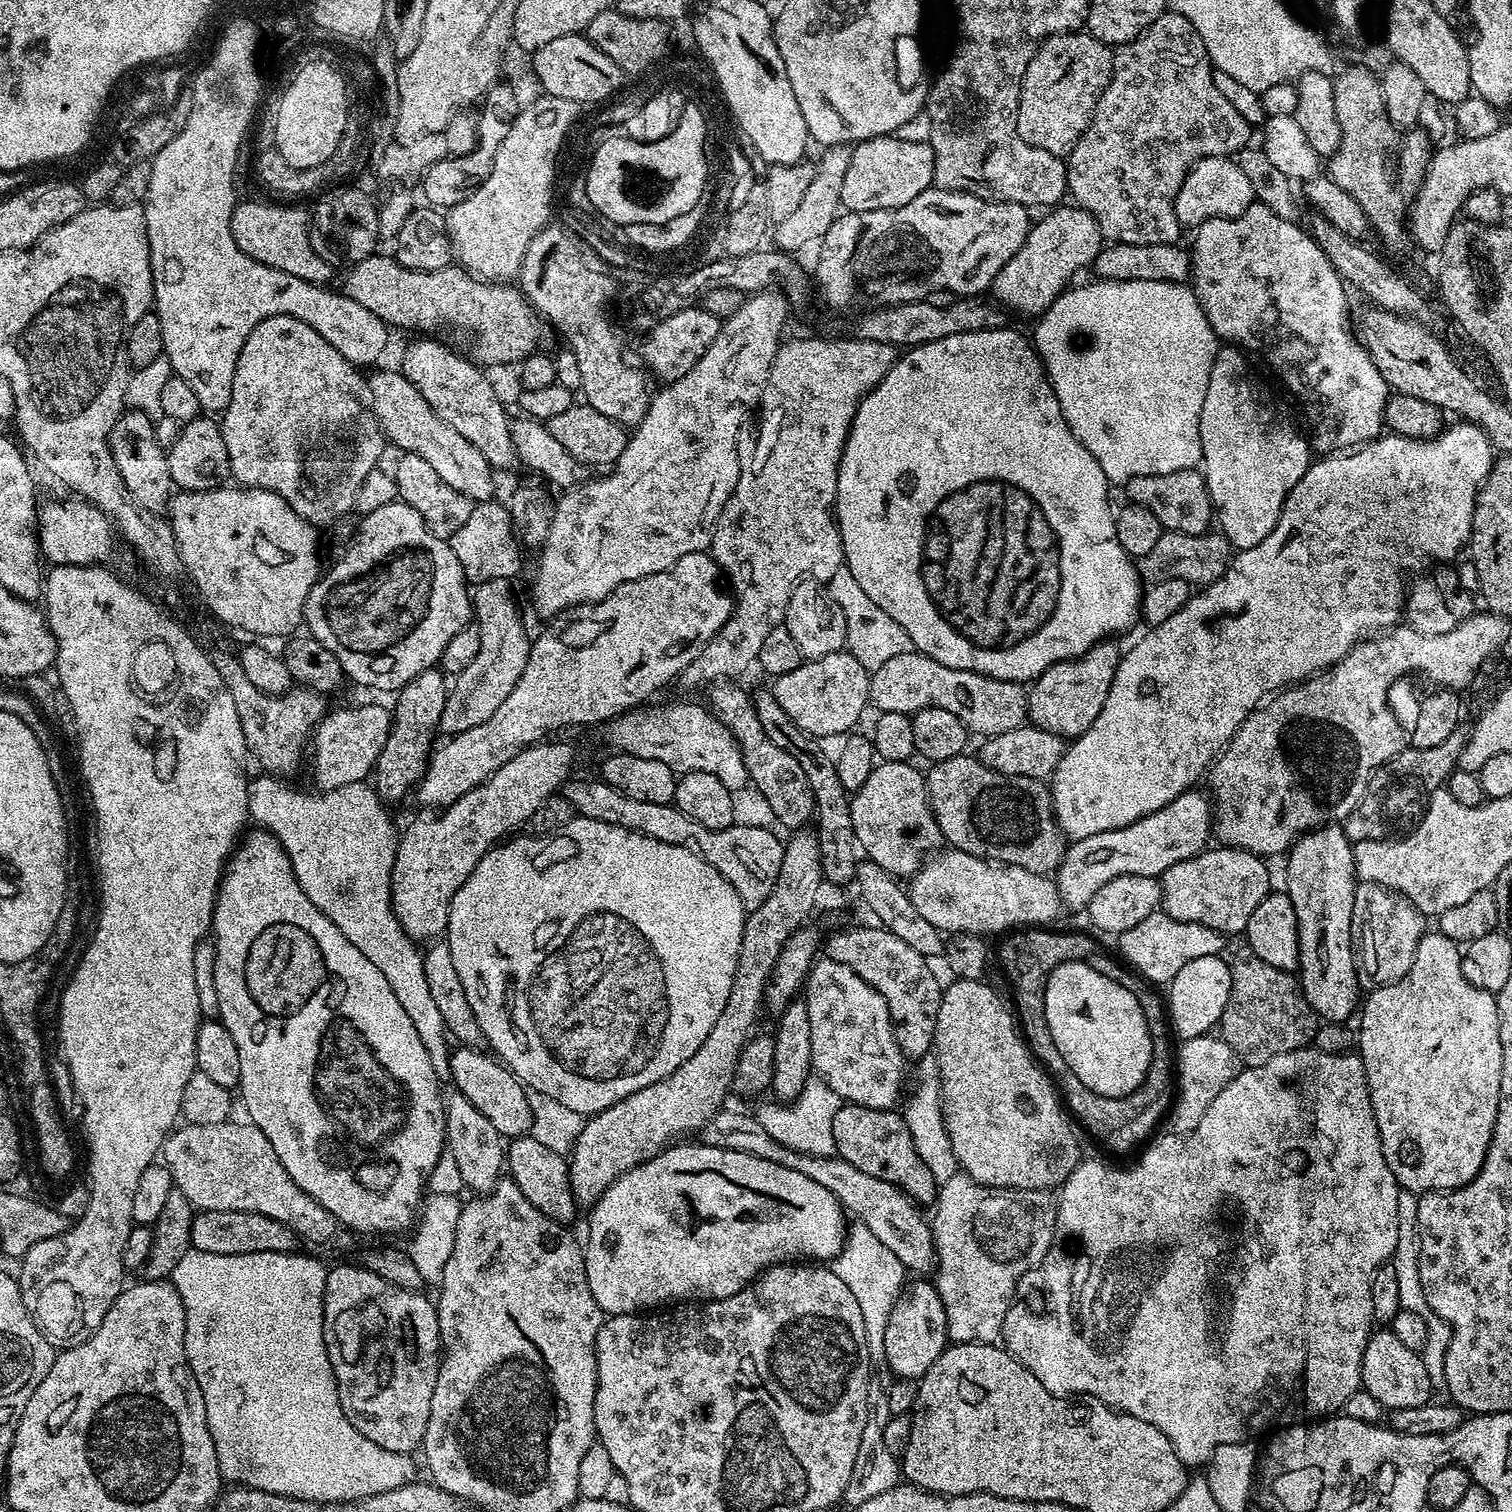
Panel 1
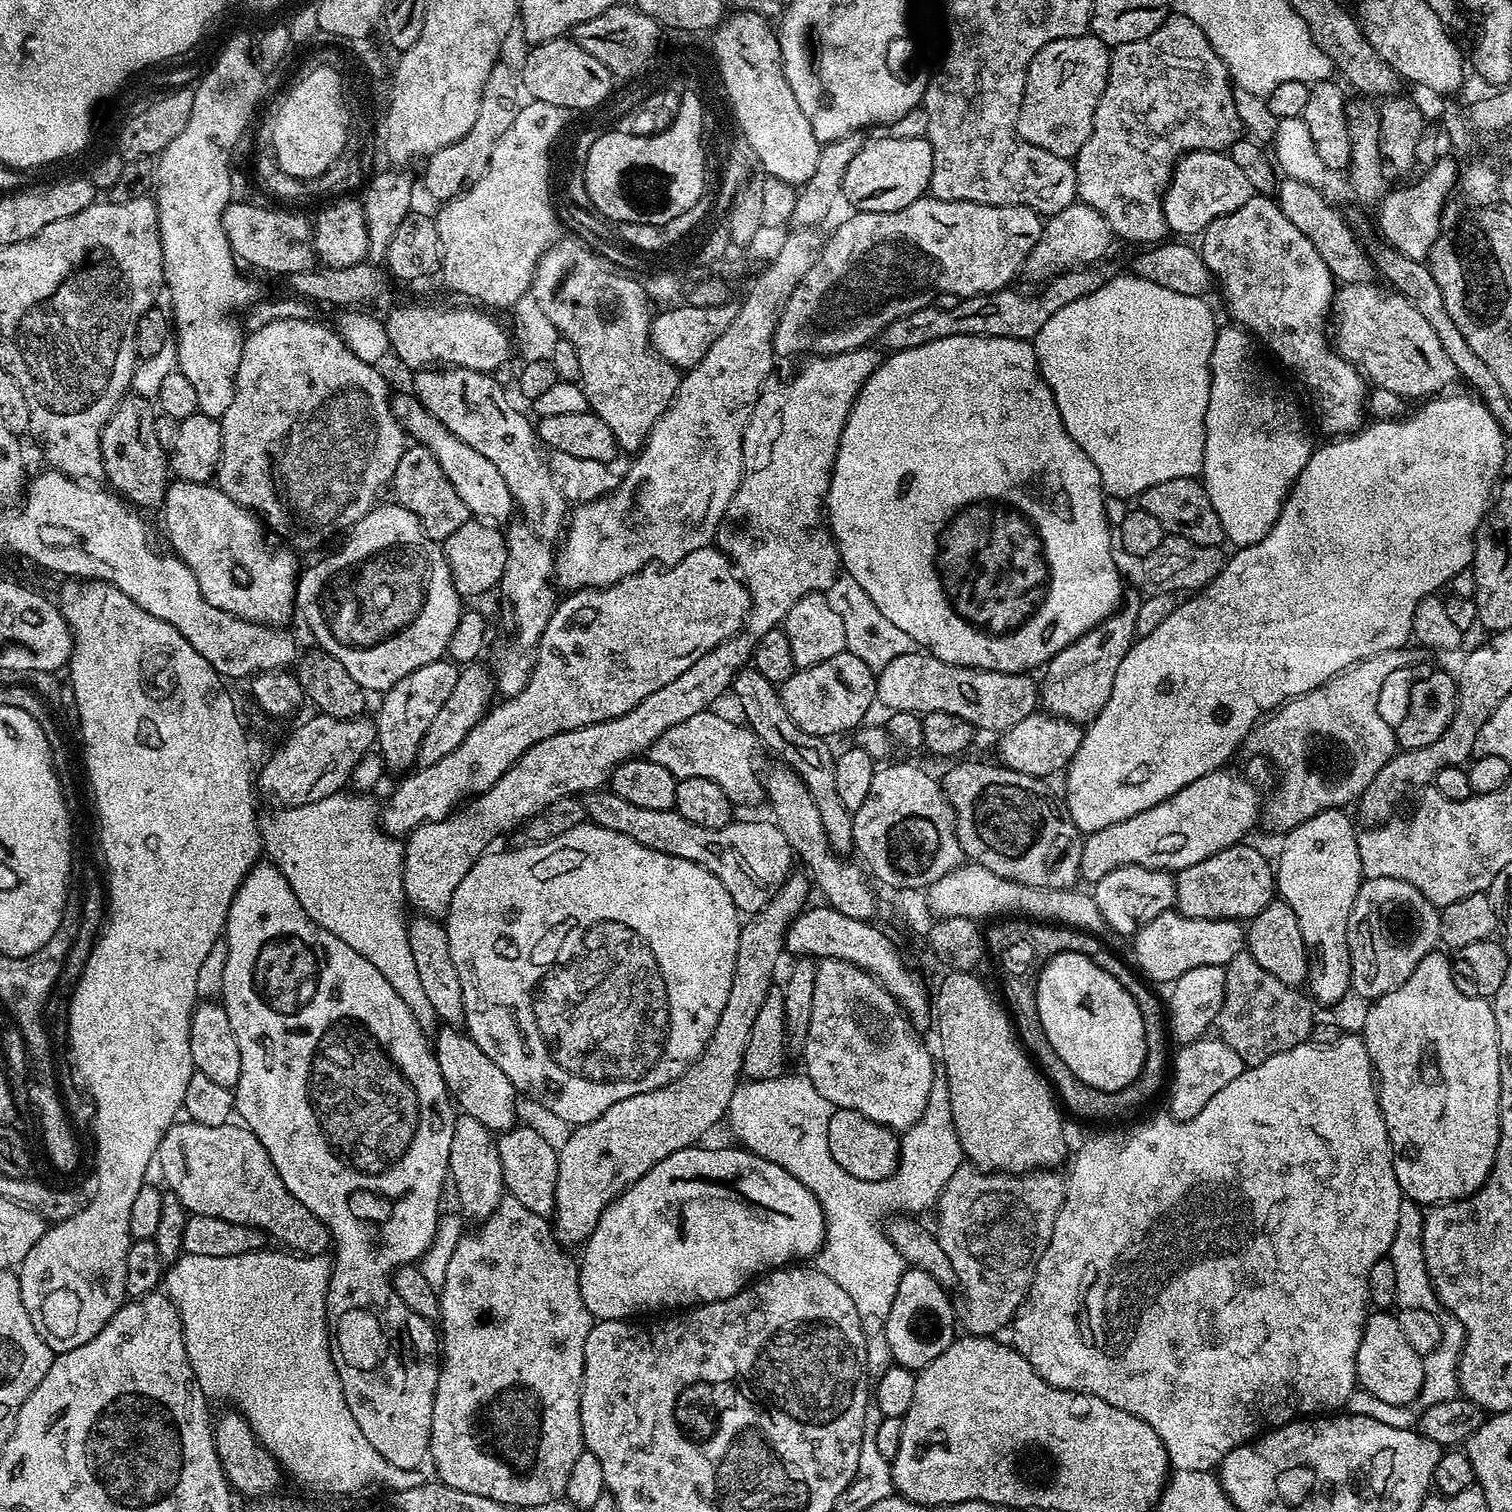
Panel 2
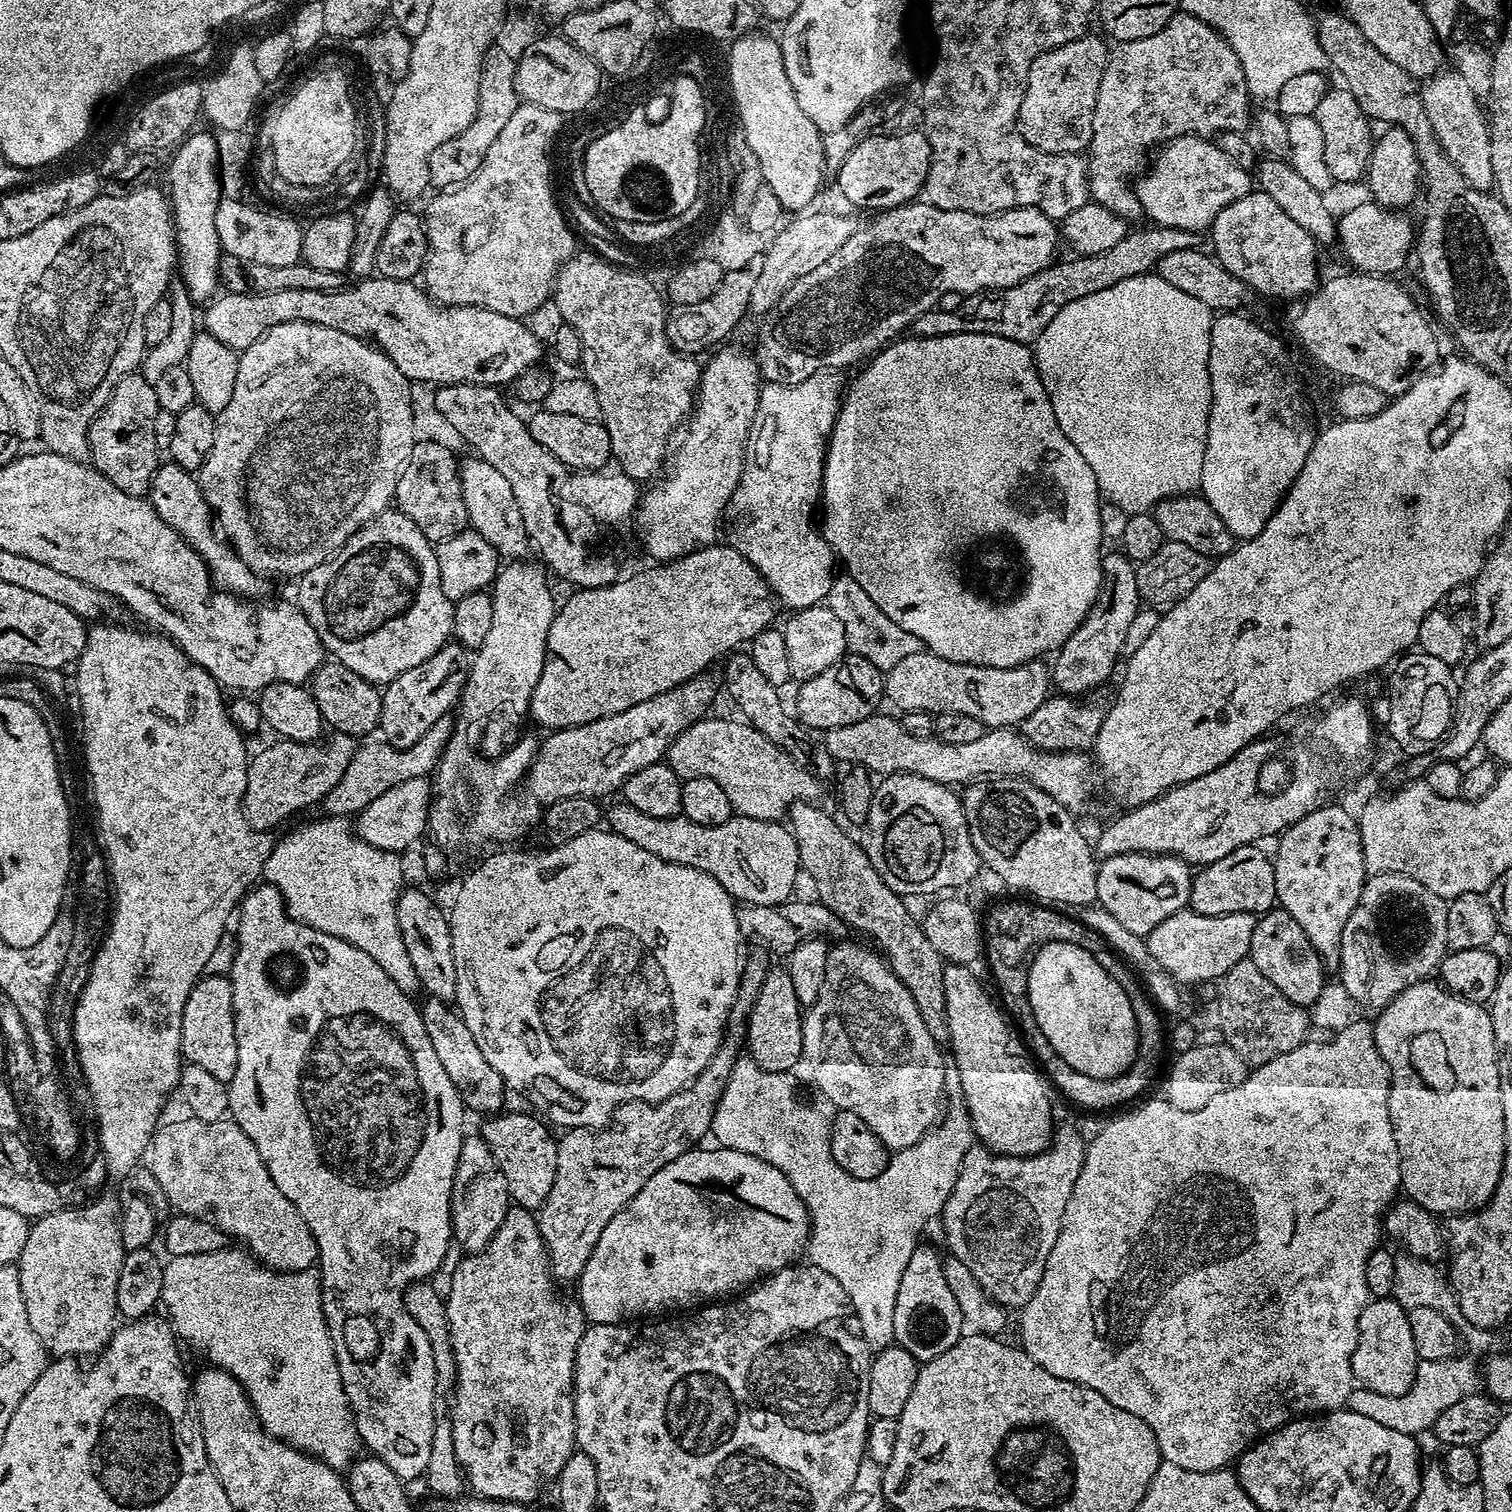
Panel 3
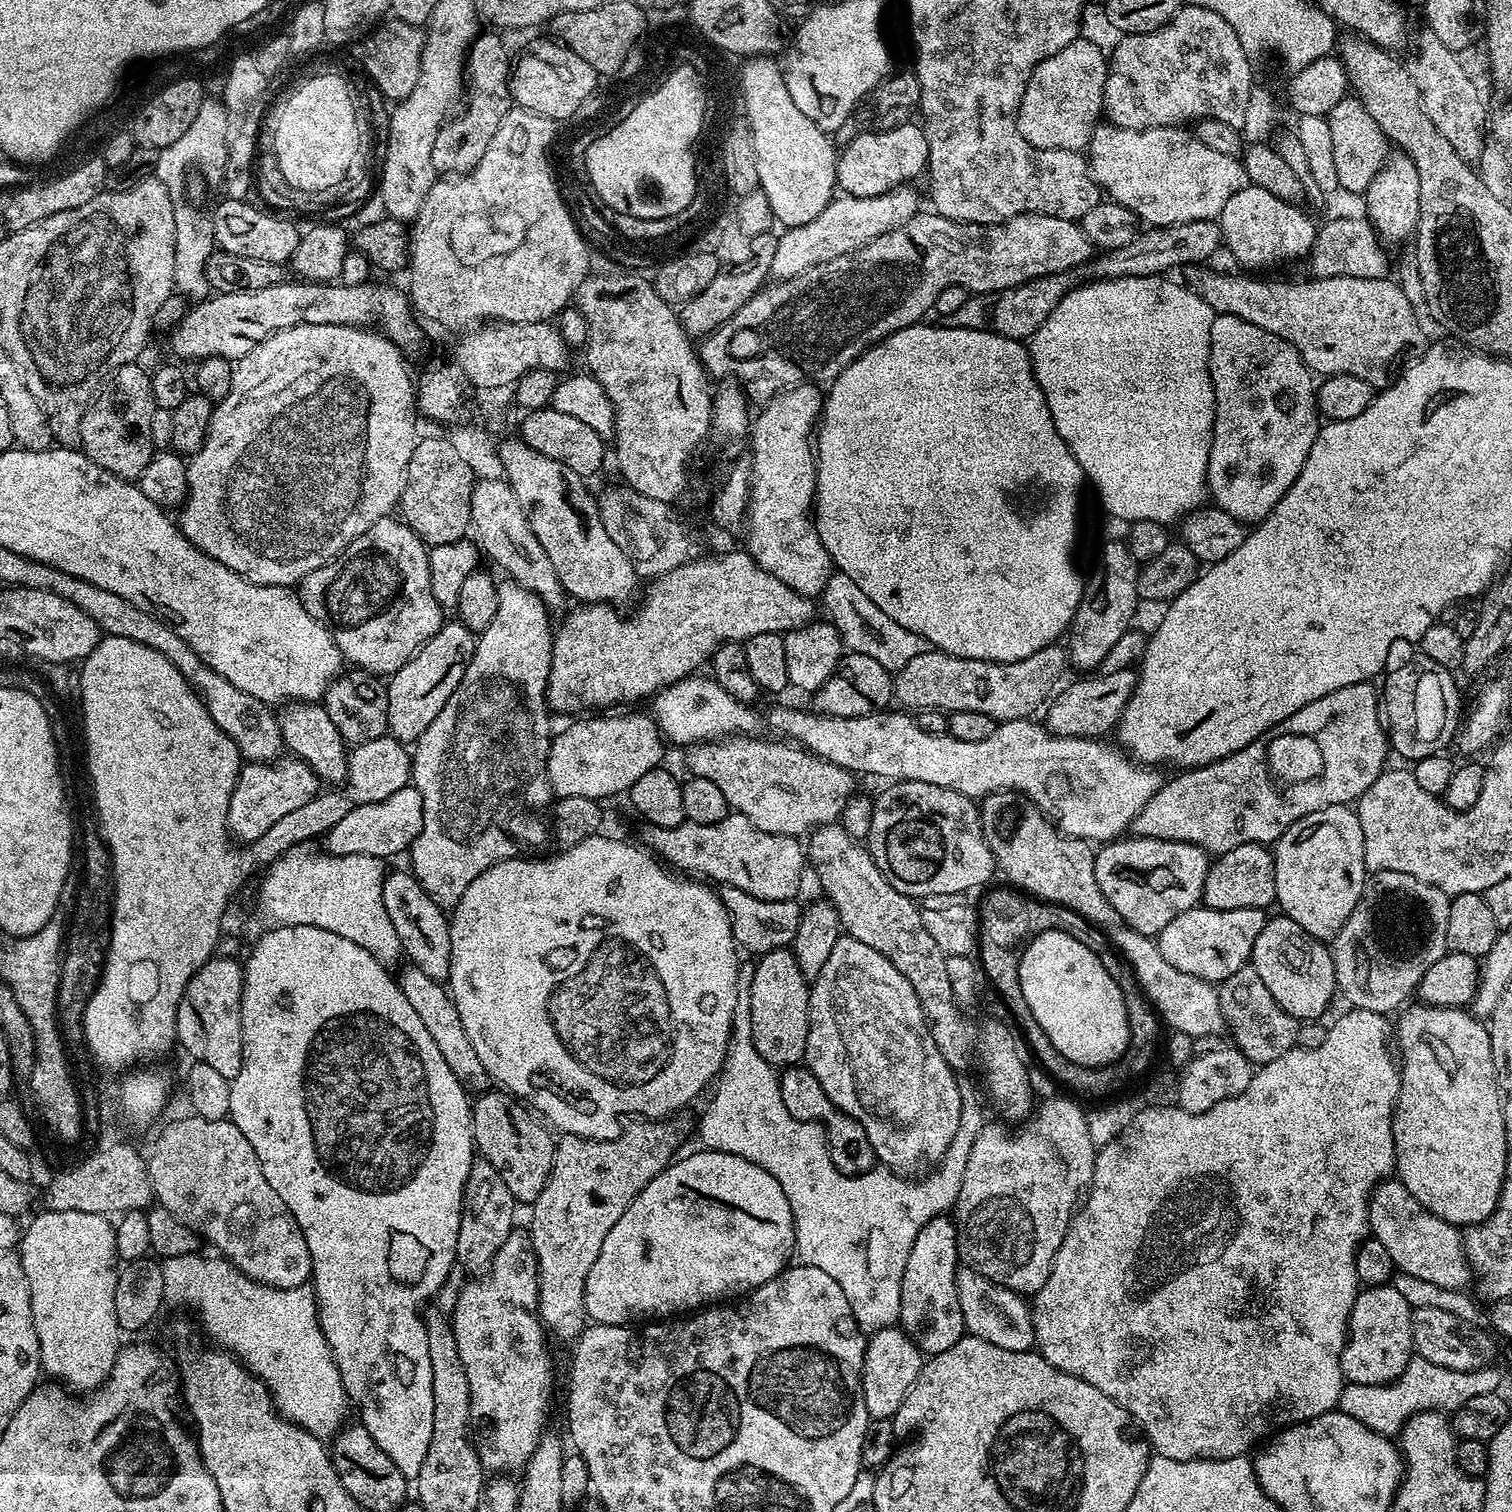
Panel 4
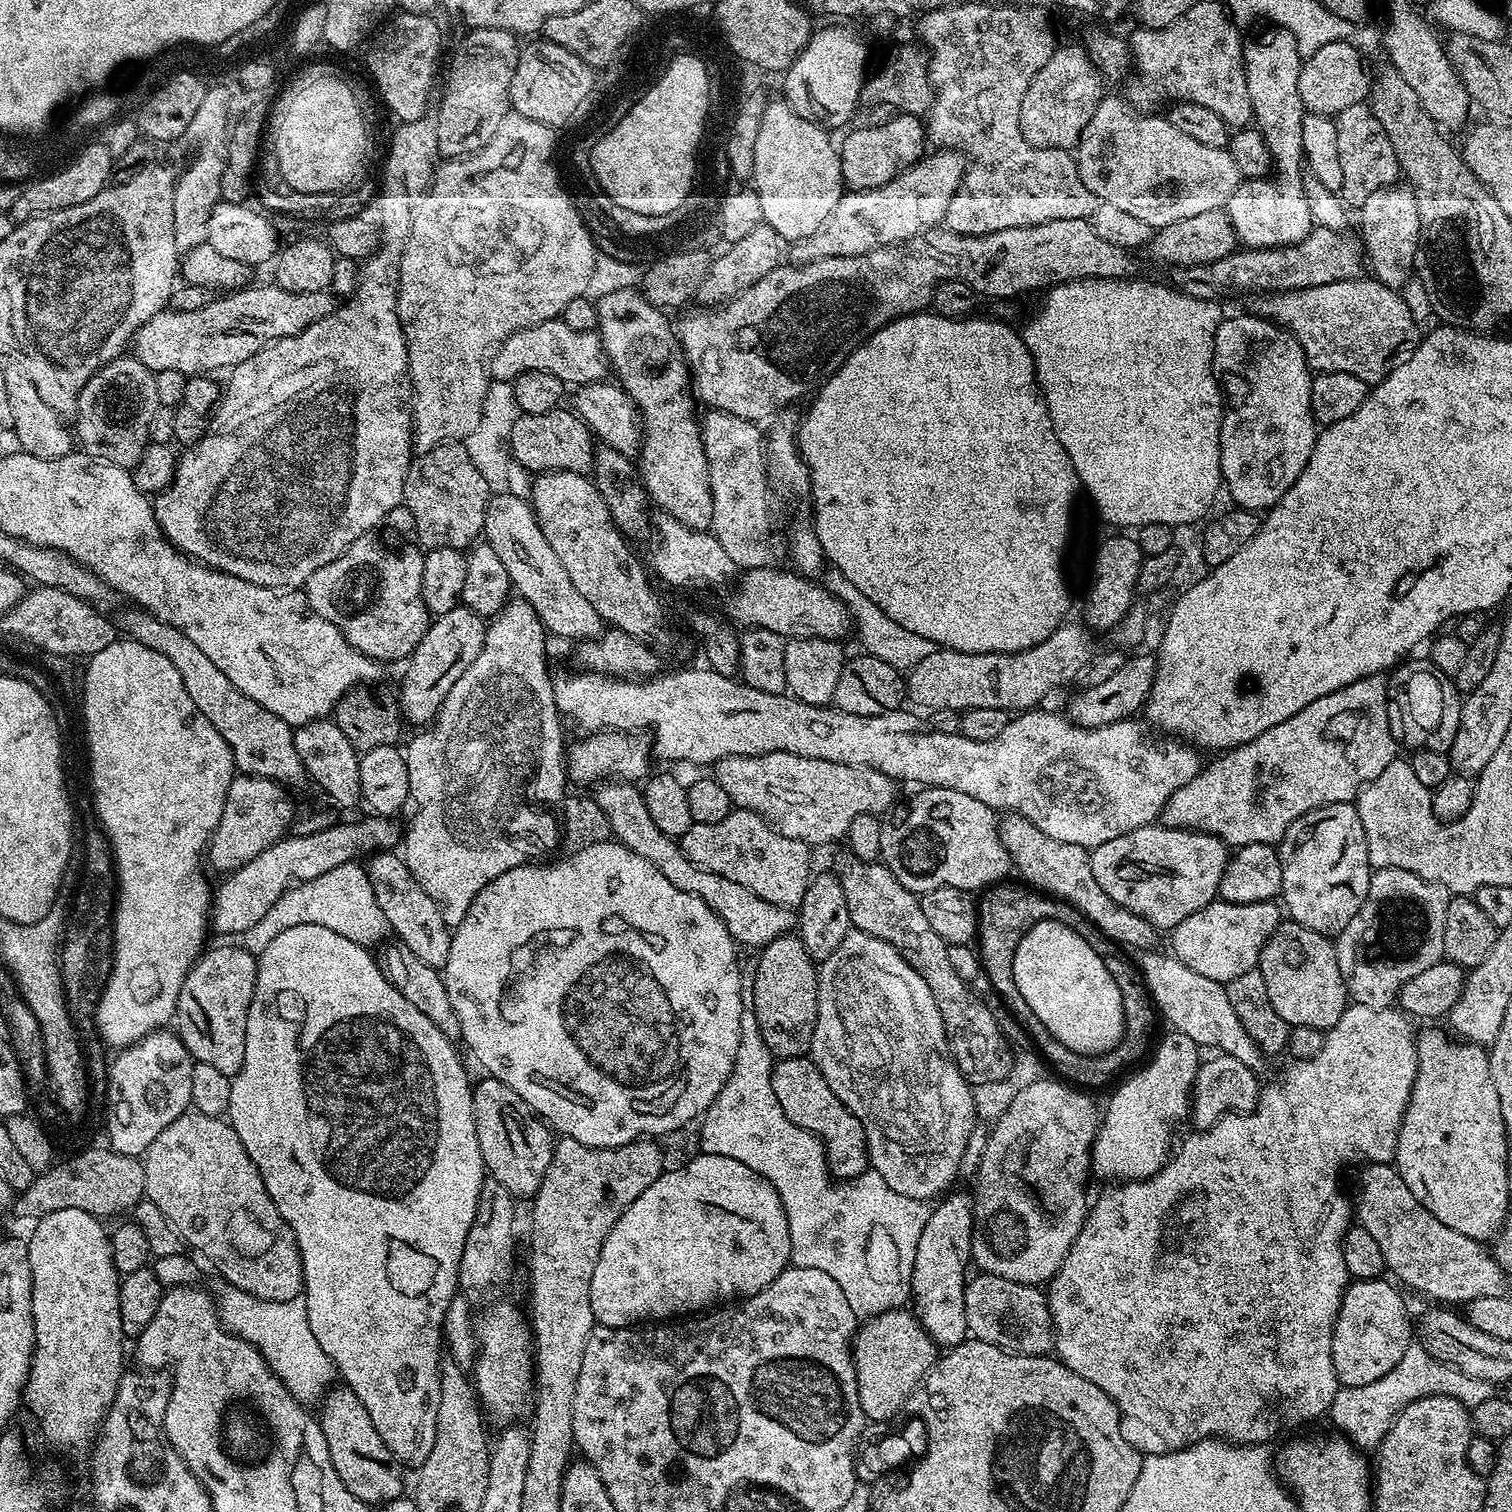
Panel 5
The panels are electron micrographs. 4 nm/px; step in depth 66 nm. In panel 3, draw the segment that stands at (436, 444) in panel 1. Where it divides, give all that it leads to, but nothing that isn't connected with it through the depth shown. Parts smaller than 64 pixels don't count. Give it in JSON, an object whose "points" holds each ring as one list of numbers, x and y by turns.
{"points":[[479,458,463,461,460,464,460,481,462,482,462,498,466,498,466,514,471,531,482,534,490,546,502,558,516,562,530,552,530,541,526,534,526,526,522,522,522,510,518,510,518,501,514,499,514,490,510,490,510,482,490,462]]}

